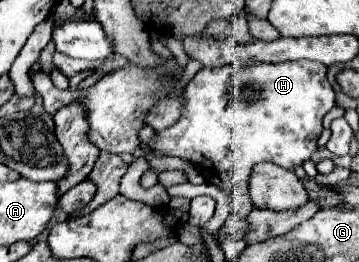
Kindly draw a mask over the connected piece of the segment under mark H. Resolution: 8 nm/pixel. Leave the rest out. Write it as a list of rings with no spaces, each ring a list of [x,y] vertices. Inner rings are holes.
[[[295,60],[295,62],[281,62],[281,64],[247,64],[245,68],[239,68],[239,70],[233,70],[233,66],[225,66],[225,68],[213,68],[213,70],[197,72],[193,76],[193,80],[189,80],[189,84],[185,86],[185,112],[183,112],[183,116],[171,128],[165,128],[161,132],[155,132],[153,140],[149,142],[149,148],[151,150],[157,150],[157,152],[161,152],[165,156],[177,156],[177,158],[185,158],[185,160],[193,162],[202,172],[207,182],[223,188],[227,192],[229,200],[235,204],[231,216],[237,220],[239,232],[245,234],[247,232],[245,218],[255,208],[248,194],[249,178],[253,171],[253,166],[257,162],[273,162],[273,164],[279,164],[279,166],[285,166],[285,168],[293,168],[295,164],[303,164],[305,160],[309,160],[311,154],[317,150],[317,138],[319,138],[319,134],[323,130],[323,116],[335,106],[335,92],[331,88],[331,84],[327,82],[327,76],[325,74],[327,74],[327,68],[323,64],[313,62],[313,60]]]

